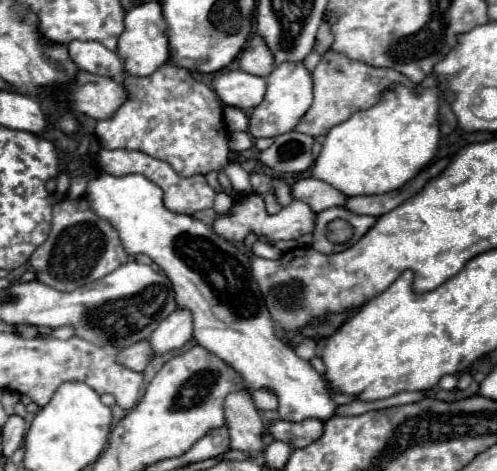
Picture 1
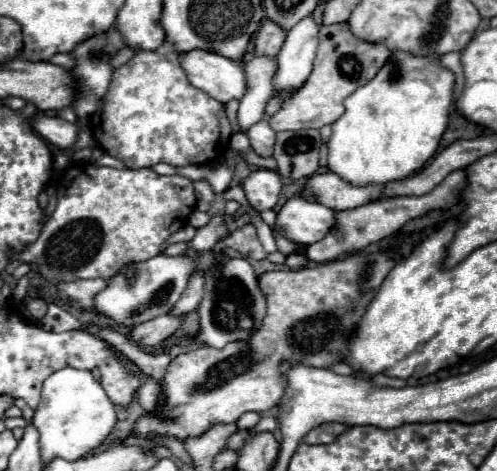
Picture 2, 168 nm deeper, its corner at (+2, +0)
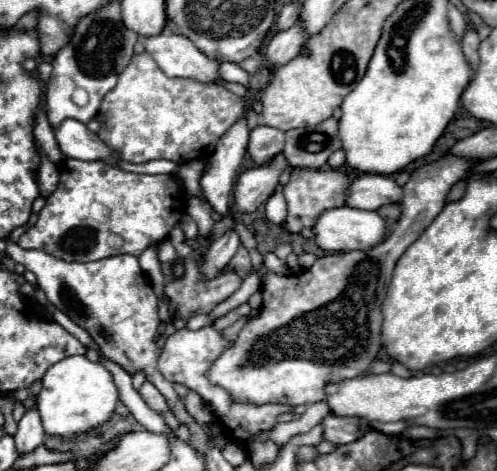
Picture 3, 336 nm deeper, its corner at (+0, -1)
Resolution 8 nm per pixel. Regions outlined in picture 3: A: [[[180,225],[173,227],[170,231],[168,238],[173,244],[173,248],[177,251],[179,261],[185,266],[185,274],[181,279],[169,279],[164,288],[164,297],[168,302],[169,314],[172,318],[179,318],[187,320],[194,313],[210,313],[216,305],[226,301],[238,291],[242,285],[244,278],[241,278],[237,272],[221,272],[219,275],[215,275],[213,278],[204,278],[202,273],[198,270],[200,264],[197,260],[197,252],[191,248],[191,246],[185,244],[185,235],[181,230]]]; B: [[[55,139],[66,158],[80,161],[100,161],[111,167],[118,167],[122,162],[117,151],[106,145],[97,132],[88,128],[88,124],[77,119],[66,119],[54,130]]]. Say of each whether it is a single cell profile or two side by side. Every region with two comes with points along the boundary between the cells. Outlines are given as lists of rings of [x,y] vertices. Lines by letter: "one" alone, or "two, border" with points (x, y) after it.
A: one
B: one

